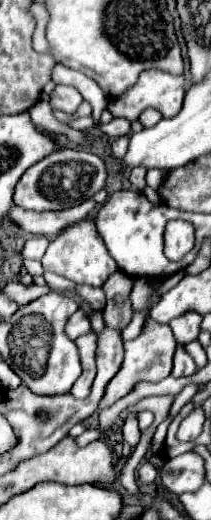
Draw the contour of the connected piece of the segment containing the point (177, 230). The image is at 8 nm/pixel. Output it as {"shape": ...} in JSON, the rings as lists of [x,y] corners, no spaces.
{"shape":[[[173,220],[165,232],[165,256],[173,262],[181,260],[195,246],[195,230],[191,222]]]}

